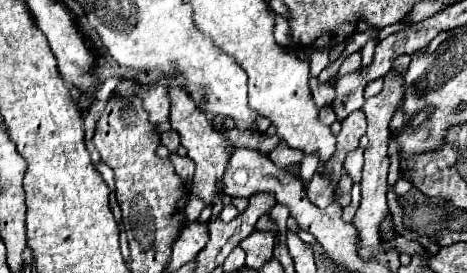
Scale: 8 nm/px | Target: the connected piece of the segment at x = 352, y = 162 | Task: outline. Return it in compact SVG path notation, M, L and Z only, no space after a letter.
M357 148L355 152L351 152L347 156L345 172L349 172L353 182L359 182L361 180L361 170L363 170L363 148Z

